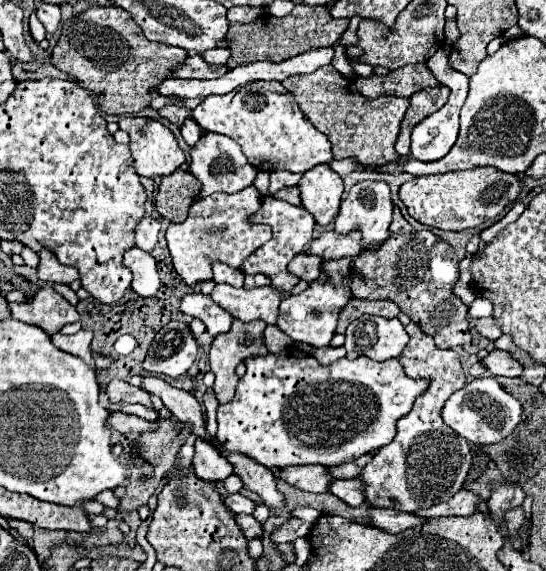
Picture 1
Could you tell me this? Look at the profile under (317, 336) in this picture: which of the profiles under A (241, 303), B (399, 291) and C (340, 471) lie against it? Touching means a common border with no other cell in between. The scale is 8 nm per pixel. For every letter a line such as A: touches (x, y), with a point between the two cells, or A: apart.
A: touches (279, 306)
B: touches (349, 286)
C: apart

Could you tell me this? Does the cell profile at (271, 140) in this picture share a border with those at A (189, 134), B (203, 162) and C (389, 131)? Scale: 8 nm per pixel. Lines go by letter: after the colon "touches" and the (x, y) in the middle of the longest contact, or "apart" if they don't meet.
A: touches (196, 121)
B: touches (237, 145)
C: touches (309, 120)

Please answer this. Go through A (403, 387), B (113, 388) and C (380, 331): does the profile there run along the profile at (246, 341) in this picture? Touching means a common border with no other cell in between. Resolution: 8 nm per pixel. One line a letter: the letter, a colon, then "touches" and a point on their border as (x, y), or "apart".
A: touches (233, 394)
B: apart
C: apart

